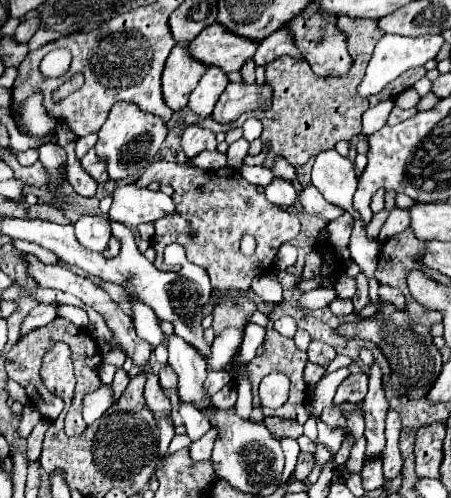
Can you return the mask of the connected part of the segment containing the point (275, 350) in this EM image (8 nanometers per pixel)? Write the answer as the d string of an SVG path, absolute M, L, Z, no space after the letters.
M270 330L266 336L266 354L254 358L246 368L250 370L253 400L257 400L260 380L270 372L282 372L290 378L290 400L286 406L276 410L276 416L296 418L296 406L306 400L306 384L304 384L304 366L308 362L306 352L298 350L292 338L280 336L276 330Z

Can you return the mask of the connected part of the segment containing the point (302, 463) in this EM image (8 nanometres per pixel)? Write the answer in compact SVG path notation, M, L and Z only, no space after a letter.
M300 452L300 458L298 458L298 464L296 464L296 478L298 480L304 480L314 468L314 458L306 452Z

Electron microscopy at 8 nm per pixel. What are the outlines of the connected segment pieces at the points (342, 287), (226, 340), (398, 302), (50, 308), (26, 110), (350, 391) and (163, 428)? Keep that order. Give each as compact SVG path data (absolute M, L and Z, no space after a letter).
M342 275L334 282L334 288L338 297L352 299L356 292L357 285L354 278Z
M236 328L223 330L213 341L208 370L226 368L228 362L238 354L242 340L244 340L244 328L242 330L236 330Z
M381 285L379 287L379 296L383 301L390 302L400 310L405 308L405 297L398 288Z
M38 304L22 320L22 326L20 326L20 334L18 336L26 336L30 330L36 330L36 328L42 328L42 326L50 324L56 316L58 316L56 314L56 304Z
M34 94L32 98L28 98L24 102L24 106L20 106L20 120L26 128L26 132L30 136L36 136L36 138L42 138L46 136L50 130L56 128L56 122L52 118L48 118L44 106L42 106L42 96L40 94Z
M364 372L358 374L350 374L336 390L334 396L334 404L342 404L342 402L362 402L364 394L368 390L368 376Z
M161 418L160 420L158 420L158 428L159 428L158 455L160 458L163 458L175 434L175 426L171 419Z

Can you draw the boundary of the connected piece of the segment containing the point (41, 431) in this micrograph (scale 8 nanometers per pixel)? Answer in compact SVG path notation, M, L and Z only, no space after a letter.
M40 420L36 424L36 428L32 430L32 434L28 436L28 442L26 442L26 460L28 462L36 462L38 460L40 450L42 450L42 438L44 438L48 426L50 426L50 420Z

